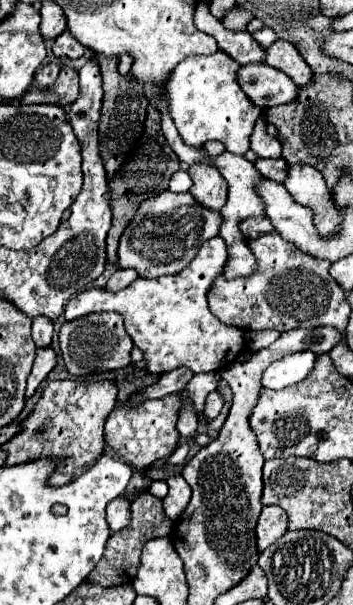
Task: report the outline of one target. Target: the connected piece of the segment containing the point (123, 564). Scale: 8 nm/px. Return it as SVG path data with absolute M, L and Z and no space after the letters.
M141 492L133 502L131 502L131 522L109 536L107 540L107 546L105 546L105 552L103 552L103 558L97 562L95 570L91 572L91 582L95 584L101 584L101 586L117 586L117 584L123 584L125 582L133 582L133 576L135 576L135 570L139 568L139 556L141 556L141 548L147 540L151 538L159 538L159 536L169 536L171 534L171 526L173 526L173 520L169 520L163 512L163 504L159 498L155 498L153 494L149 492Z

